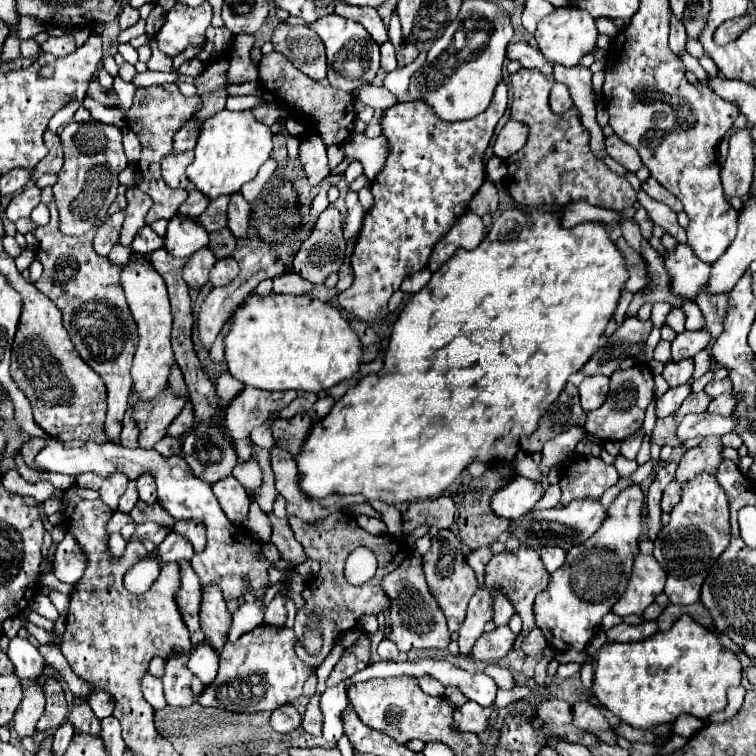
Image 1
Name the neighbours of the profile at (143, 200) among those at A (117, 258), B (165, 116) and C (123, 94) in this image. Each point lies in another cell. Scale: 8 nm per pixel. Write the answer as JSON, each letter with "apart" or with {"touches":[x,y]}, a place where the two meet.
{"A":{"touches":[123,245]},"B":{"touches":[150,199]},"C":"apart"}

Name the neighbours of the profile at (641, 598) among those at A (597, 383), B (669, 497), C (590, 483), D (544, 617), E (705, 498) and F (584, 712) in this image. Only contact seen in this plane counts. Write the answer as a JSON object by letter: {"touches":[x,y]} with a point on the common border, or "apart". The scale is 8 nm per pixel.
{"A":"apart","B":"apart","C":"apart","D":{"touches":[627,581]},"E":{"touches":[662,569]},"F":"apart"}

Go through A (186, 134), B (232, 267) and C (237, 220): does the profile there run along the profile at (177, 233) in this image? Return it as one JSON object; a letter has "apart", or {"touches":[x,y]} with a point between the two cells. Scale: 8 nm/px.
{"A":"apart","B":"apart","C":"apart"}

